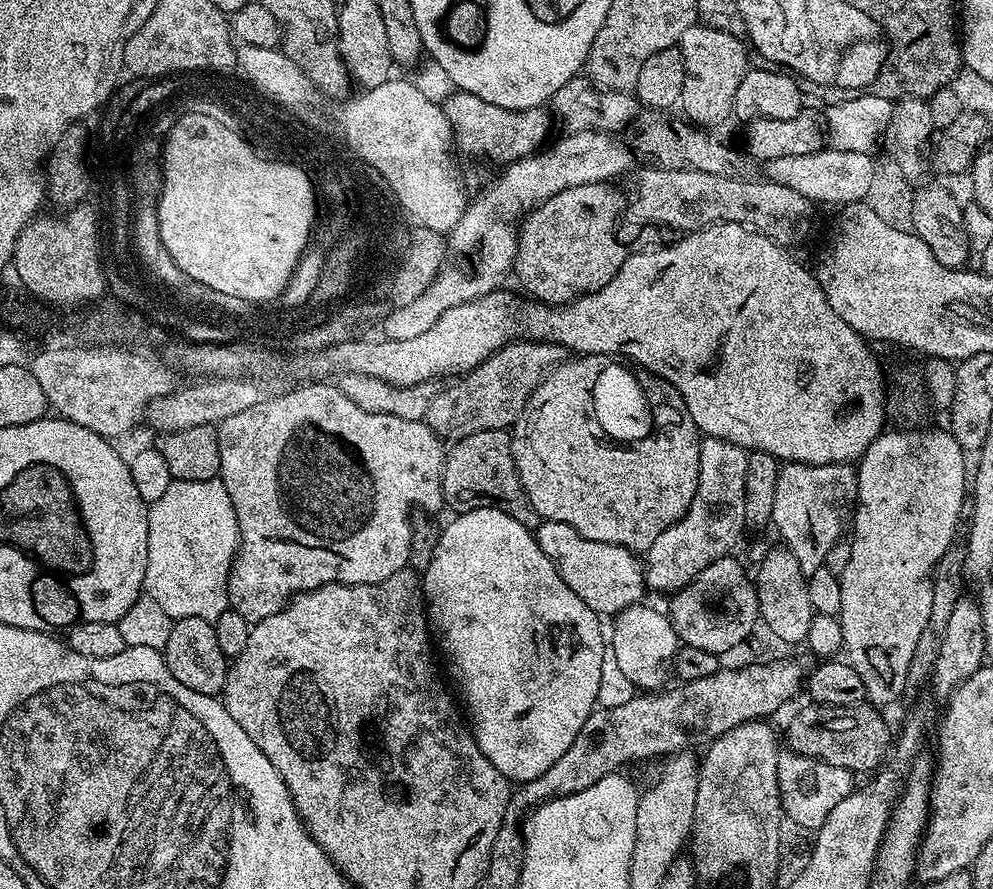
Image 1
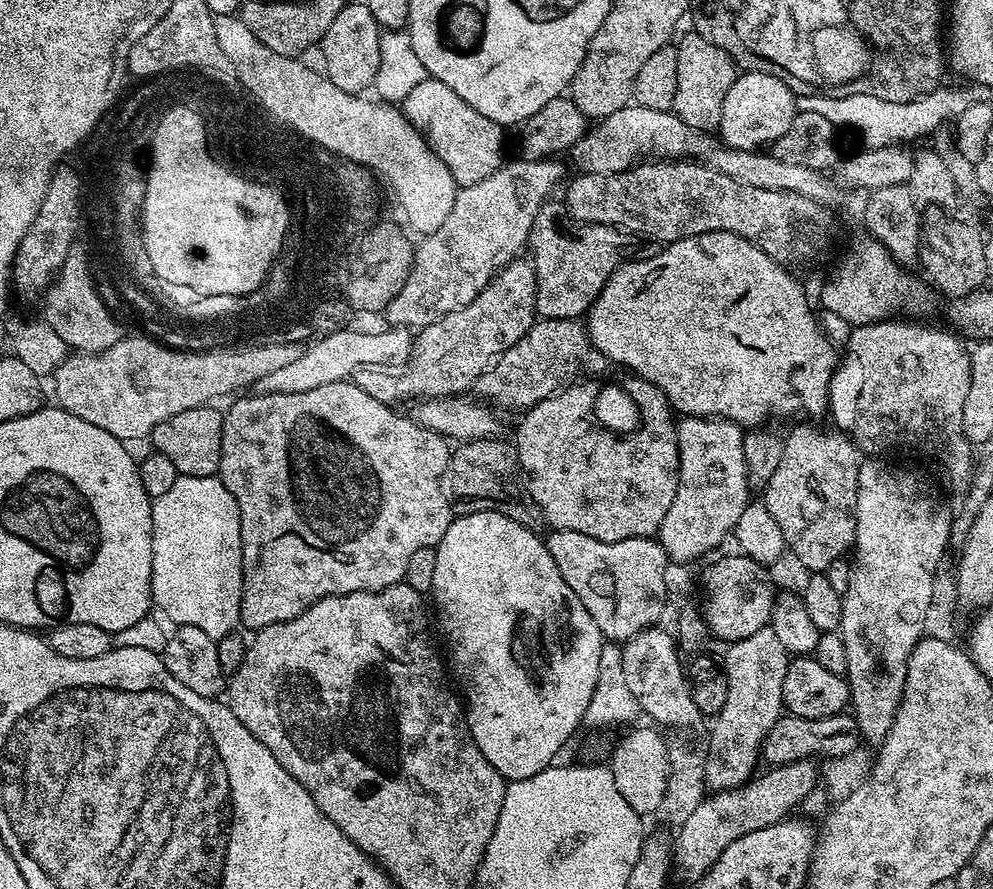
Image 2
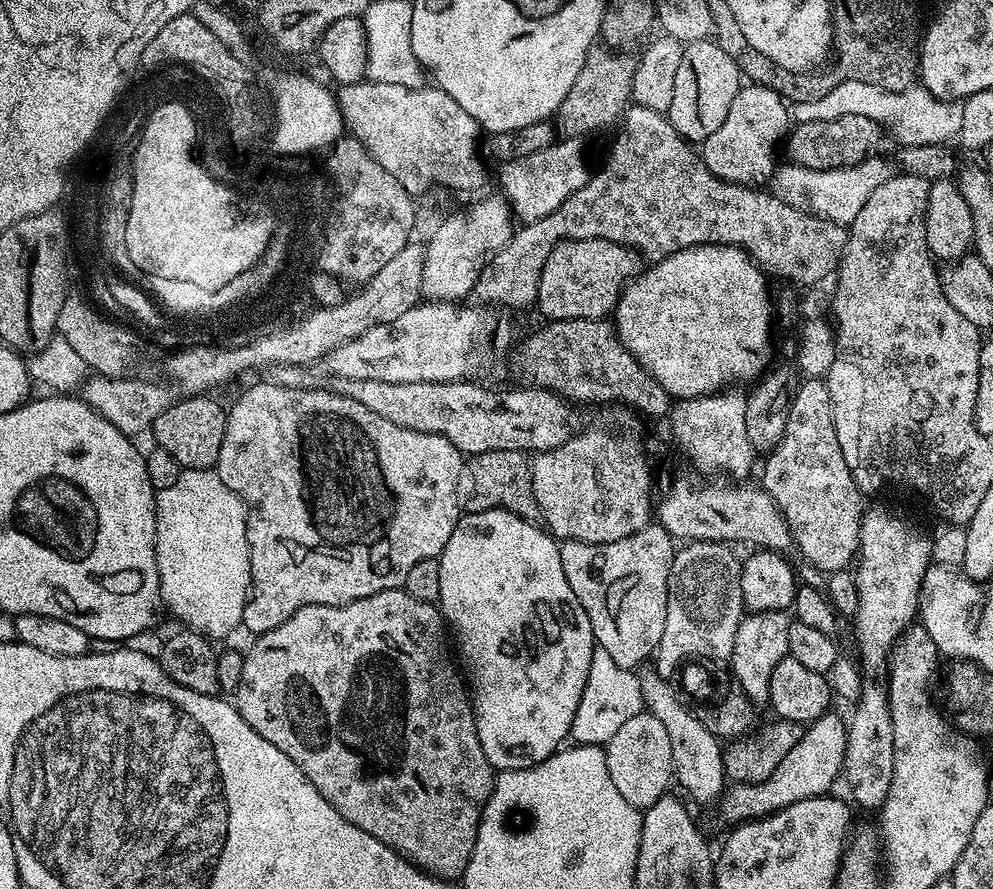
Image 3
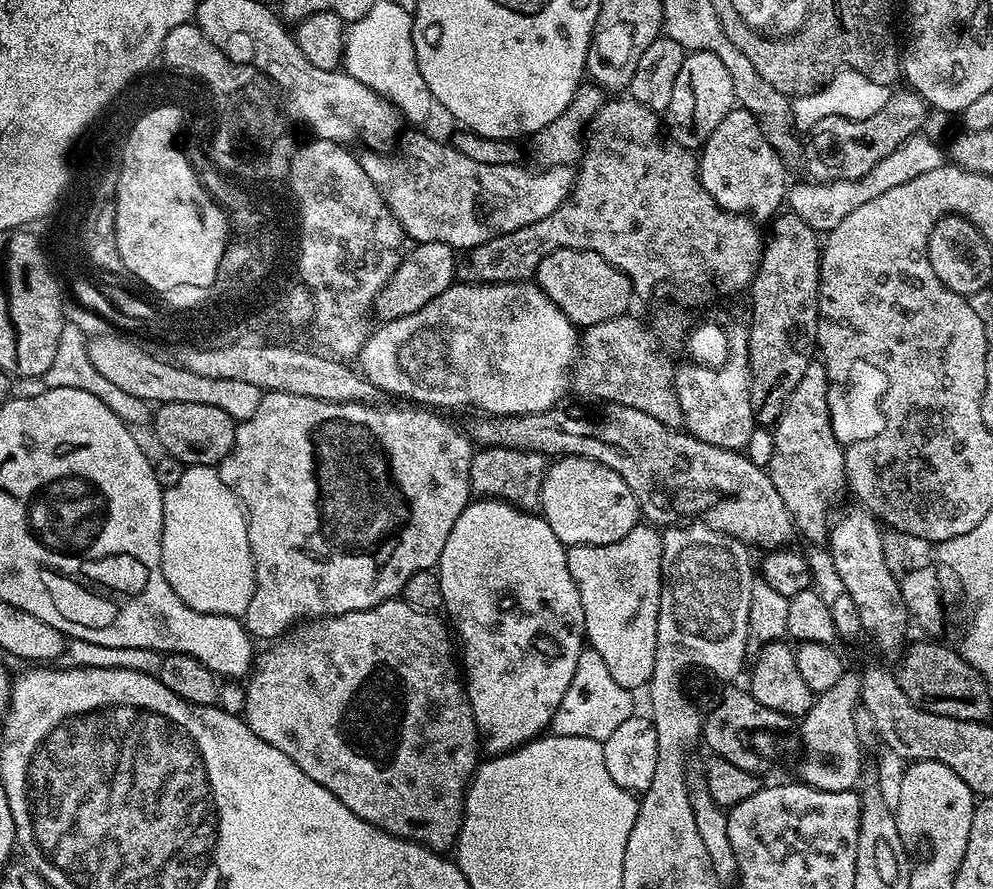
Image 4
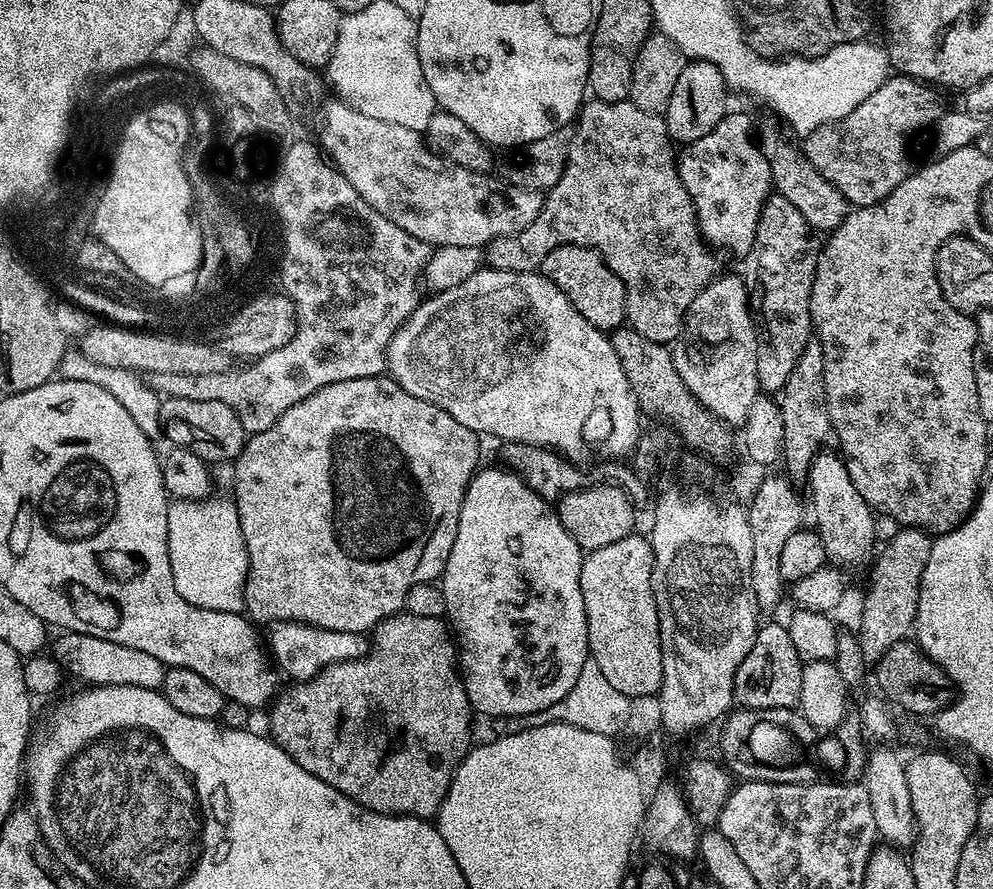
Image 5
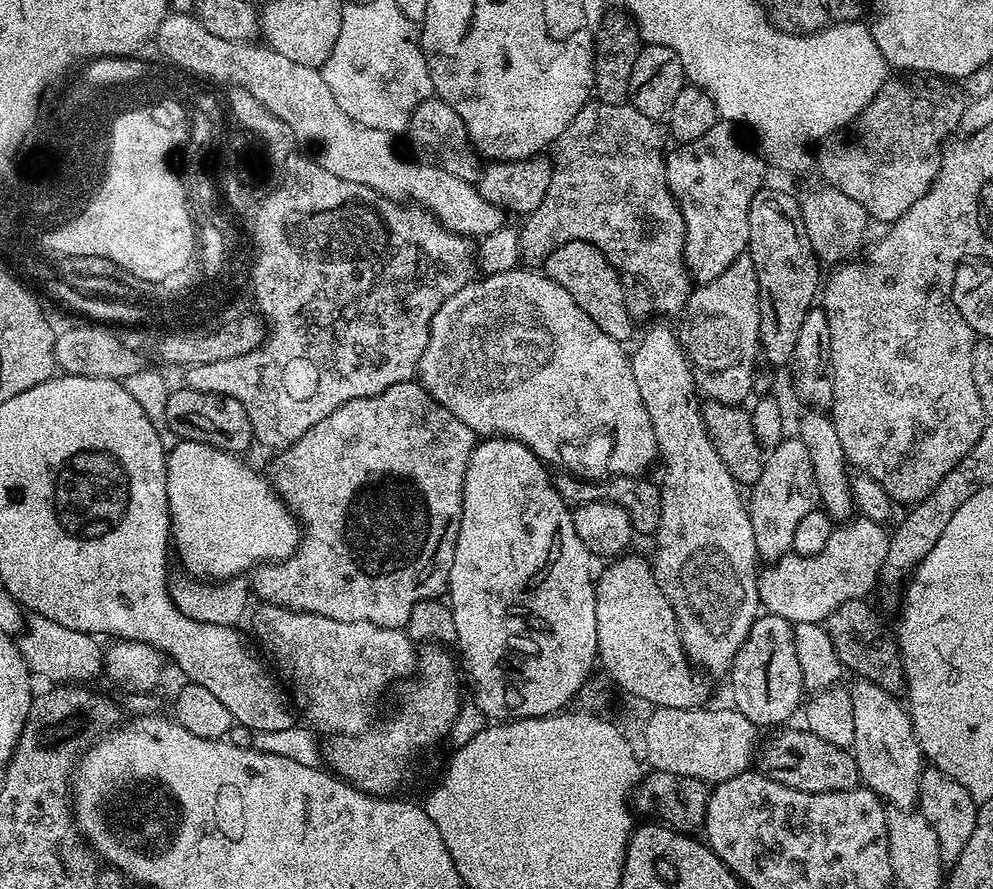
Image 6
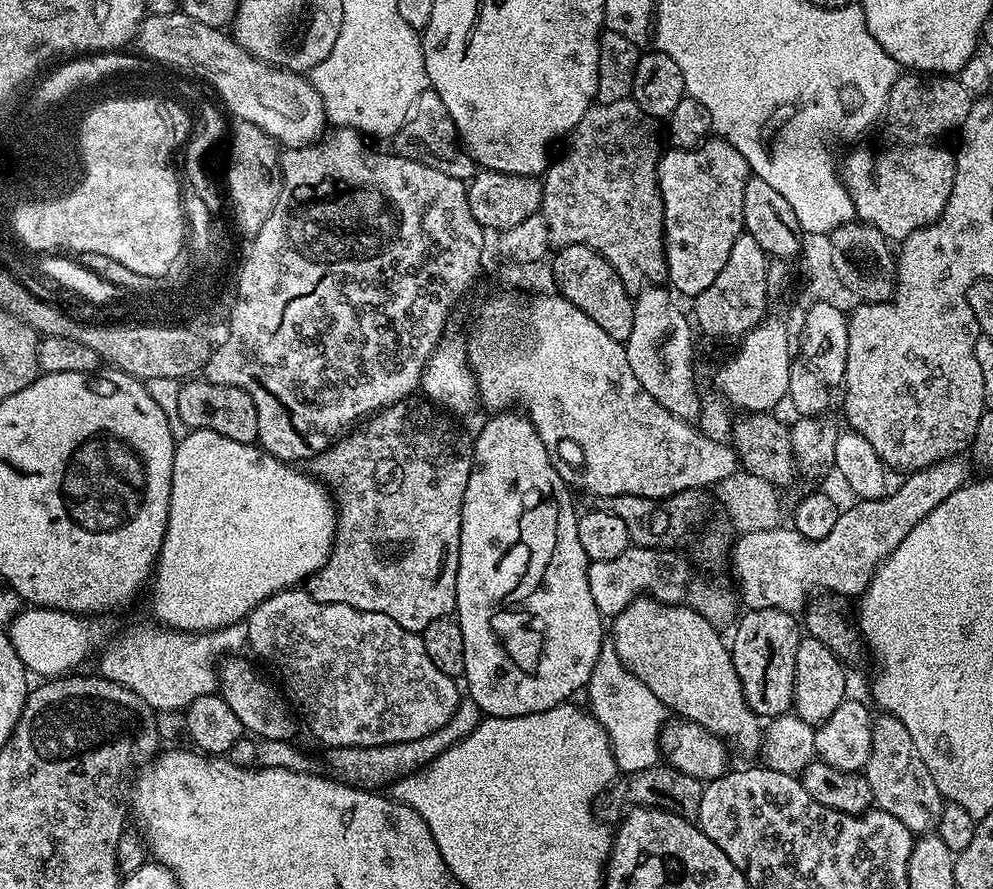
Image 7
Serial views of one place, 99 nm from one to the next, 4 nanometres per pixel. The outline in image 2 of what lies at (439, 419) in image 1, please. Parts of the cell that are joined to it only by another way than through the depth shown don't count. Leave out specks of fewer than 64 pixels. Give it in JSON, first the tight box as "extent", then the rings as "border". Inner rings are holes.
{"extent":[474,318,610,410],"border":[[[540,318],[523,338],[514,342],[510,350],[503,352],[496,363],[476,379],[474,392],[481,396],[481,401],[497,409],[527,410],[547,396],[559,392],[561,388],[567,388],[581,374],[588,378],[600,378],[607,368],[610,368],[609,360],[592,345],[587,327],[579,319]]]}

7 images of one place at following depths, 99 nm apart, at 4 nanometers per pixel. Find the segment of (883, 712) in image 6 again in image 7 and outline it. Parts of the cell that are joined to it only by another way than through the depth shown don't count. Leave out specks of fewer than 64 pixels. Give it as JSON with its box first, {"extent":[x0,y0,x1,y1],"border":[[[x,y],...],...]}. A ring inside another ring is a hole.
{"extent":[862,714,945,834],"border":[[[888,714],[873,719],[870,758],[862,769],[862,775],[870,782],[872,802],[879,811],[894,814],[894,818],[914,834],[928,834],[939,829],[945,797],[940,795],[938,786],[934,786],[934,778],[926,762],[922,762],[914,738],[910,738],[900,720]]]}

